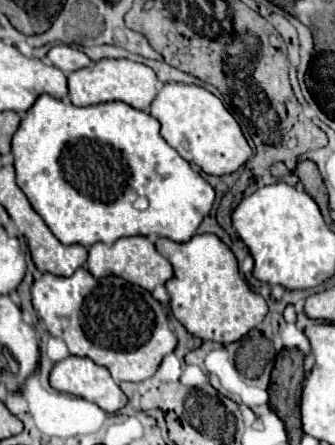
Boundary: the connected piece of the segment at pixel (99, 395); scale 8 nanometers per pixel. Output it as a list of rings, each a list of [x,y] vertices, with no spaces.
[[[68,356],[58,362],[50,372],[50,384],[60,392],[98,404],[108,414],[116,414],[128,404],[126,394],[110,372],[88,358]]]

